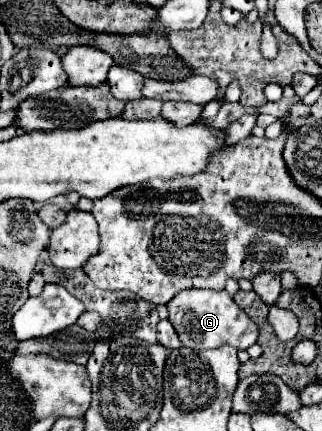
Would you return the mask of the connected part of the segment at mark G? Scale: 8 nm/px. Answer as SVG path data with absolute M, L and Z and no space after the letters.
M186 289L180 291L174 299L170 299L168 319L174 325L184 347L192 347L194 351L214 349L222 345L232 345L236 349L248 349L258 339L256 323L234 303L234 299L222 291L204 291L204 289Z

